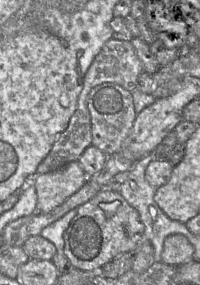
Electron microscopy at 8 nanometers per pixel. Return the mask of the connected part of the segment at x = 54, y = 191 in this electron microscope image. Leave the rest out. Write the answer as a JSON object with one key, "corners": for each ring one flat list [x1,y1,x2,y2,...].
{"corners":[[78,161,50,173,35,175,29,183,34,185,37,193,36,213,45,214,63,204,88,178]]}

